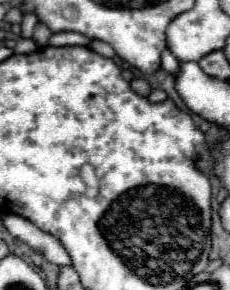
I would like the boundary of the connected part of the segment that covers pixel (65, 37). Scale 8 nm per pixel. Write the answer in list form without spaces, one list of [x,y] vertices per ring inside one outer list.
[[[56,32],[50,36],[50,46],[88,46],[92,40],[78,32]]]

